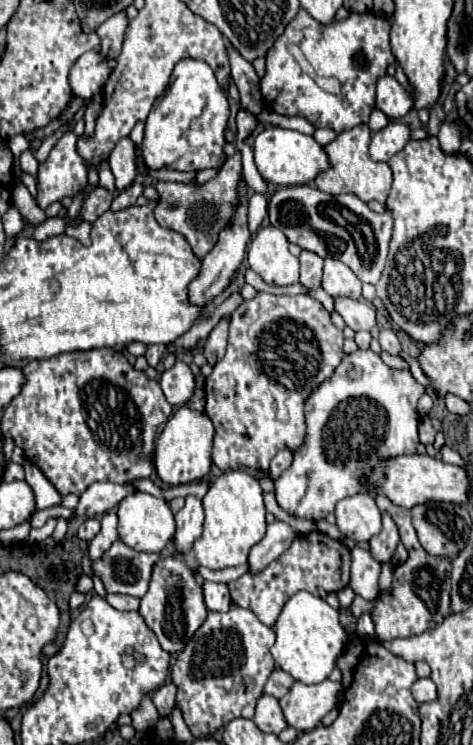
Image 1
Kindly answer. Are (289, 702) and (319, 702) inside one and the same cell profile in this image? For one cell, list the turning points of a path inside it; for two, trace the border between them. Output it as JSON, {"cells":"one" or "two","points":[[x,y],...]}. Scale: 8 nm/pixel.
{"cells":"one","points":[[304,700]]}

